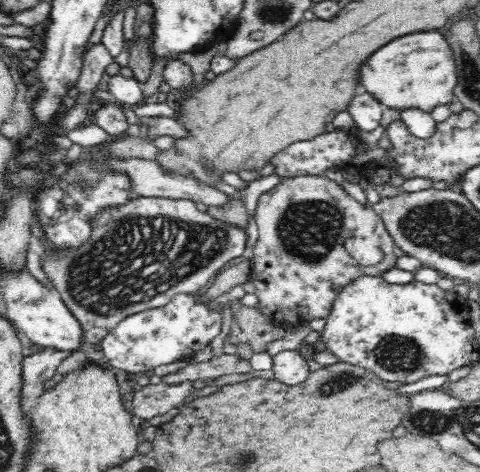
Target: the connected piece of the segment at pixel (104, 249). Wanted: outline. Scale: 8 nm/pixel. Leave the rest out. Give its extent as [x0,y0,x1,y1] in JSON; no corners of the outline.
[22,197,248,397]

